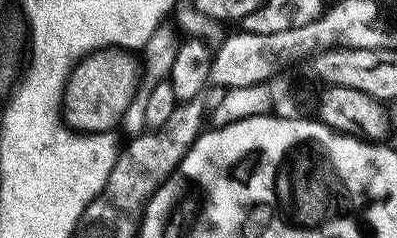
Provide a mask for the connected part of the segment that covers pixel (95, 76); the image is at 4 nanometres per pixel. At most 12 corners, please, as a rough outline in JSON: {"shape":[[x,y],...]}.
{"shape":[[106,47],[76,64],[64,121],[78,132],[119,128],[141,88],[131,50]]}

